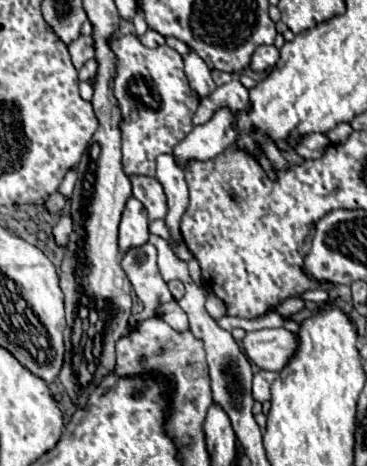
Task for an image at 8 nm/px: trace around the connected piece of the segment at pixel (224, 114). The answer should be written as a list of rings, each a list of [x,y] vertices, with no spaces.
[[[222,106],[214,112],[214,116],[202,124],[196,126],[182,144],[178,144],[172,150],[172,156],[186,168],[190,160],[210,160],[236,144],[238,130],[236,130],[236,112]]]

